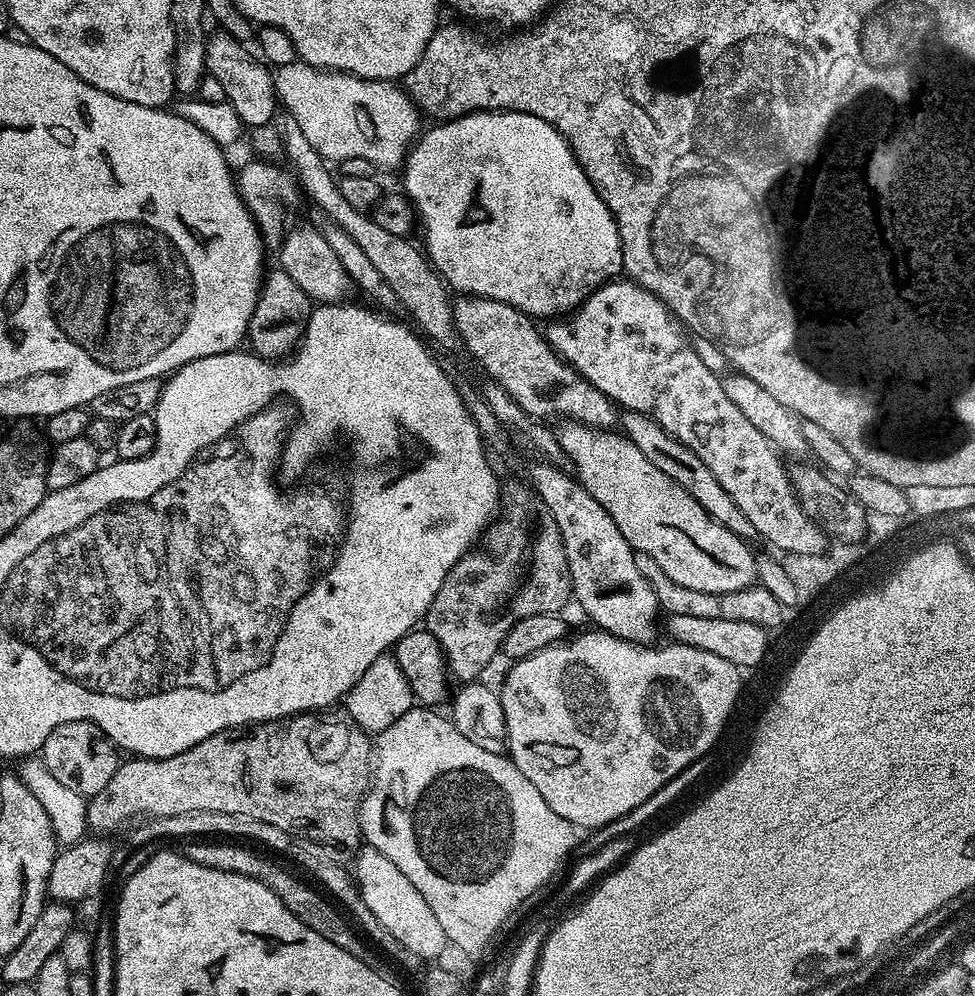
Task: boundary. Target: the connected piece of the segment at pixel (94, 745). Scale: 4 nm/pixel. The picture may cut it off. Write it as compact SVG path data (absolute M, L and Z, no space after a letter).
M89 720L60 723L50 732L40 751L41 761L48 772L57 778L62 786L67 786L86 798L91 798L110 782L120 765L118 755L119 751L112 740Z

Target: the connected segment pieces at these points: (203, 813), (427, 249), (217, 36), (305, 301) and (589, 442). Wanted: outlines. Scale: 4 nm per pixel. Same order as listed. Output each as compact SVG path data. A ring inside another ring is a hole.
M198 810L190 814L178 814L177 816L148 818L143 822L137 823L131 831L132 830L133 832L130 833L120 845L117 843L115 847L113 847L111 863L113 869L122 867L123 864L127 862L128 855L130 855L135 848L144 848L151 840L164 840L167 836L192 836L188 838L239 838L244 842L257 840L258 843L265 844L266 847L273 848L276 852L289 852L290 855L296 856L297 862L300 863L302 867L309 868L309 870L320 879L321 885L319 884L319 887L323 889L329 897L339 901L350 913L350 916L350 911L352 911L353 917L351 916L351 919L359 925L365 937L371 938L373 941L376 939L398 963L405 964L408 968L417 967L418 961L416 956L410 954L410 950L406 950L406 946L402 946L402 942L398 942L398 938L394 938L394 934L390 934L390 930L386 930L386 926L382 926L382 922L378 922L378 918L374 918L374 914L370 914L370 906L366 906L366 902L362 902L362 894L356 886L353 873L349 871L349 869L347 872L347 870L344 869L347 867L345 867L341 861L332 859L327 852L319 848L307 842L300 843L301 845L295 844L295 842L292 841L292 839L294 839L292 832L278 830L278 826L270 826L270 822L258 822L258 818L246 818L242 814L226 814L225 812L211 812L210 810Z
M501 110L468 112L456 120L436 122L431 126L433 128L429 132L421 131L412 147L408 149L408 156L402 165L402 173L404 172L402 192L412 204L419 227L424 227L423 251L431 261L432 267L442 277L444 284L453 293L460 292L456 294L461 297L481 296L487 300L497 300L514 306L529 318L537 318L536 316L560 318L579 309L580 303L601 284L621 275L624 267L624 247L620 241L620 228L616 225L612 211L606 206L606 202L602 202L602 198L596 193L595 186L576 160L568 139L553 124L534 114Z
M219 30L213 33L213 36L211 33L207 37L205 69L211 76L218 78L222 90L226 90L227 103L232 105L232 109L236 111L243 124L252 130L271 125L276 108L278 112L278 97L273 73L255 55L252 57L247 52L249 49L238 43L233 36L227 36L225 32Z
M283 270L269 271L260 285L260 297L254 306L254 314L248 323L247 343L255 355L263 360L279 360L296 351L300 339L304 337L304 326L312 314L313 301L309 300L302 286L297 286L294 278Z
M564 422L561 425L558 439L567 462L569 460L576 467L575 479L583 484L594 502L598 502L606 514L614 518L614 526L622 530L622 538L626 538L633 552L654 558L654 562L662 566L662 574L666 574L666 578L690 590L726 594L757 583L757 557L748 549L751 548L749 541L738 538L738 534L730 534L726 526L714 522L714 518L710 518L710 514L706 514L706 510L702 510L702 506L698 506L698 502L694 502L694 498L690 498L690 494L686 494L686 490L674 482L674 478L666 478L666 474L662 474L654 462L649 462L646 454L642 454L642 450L638 450L638 446L634 446L627 436L616 430L589 428L587 424L579 422Z

